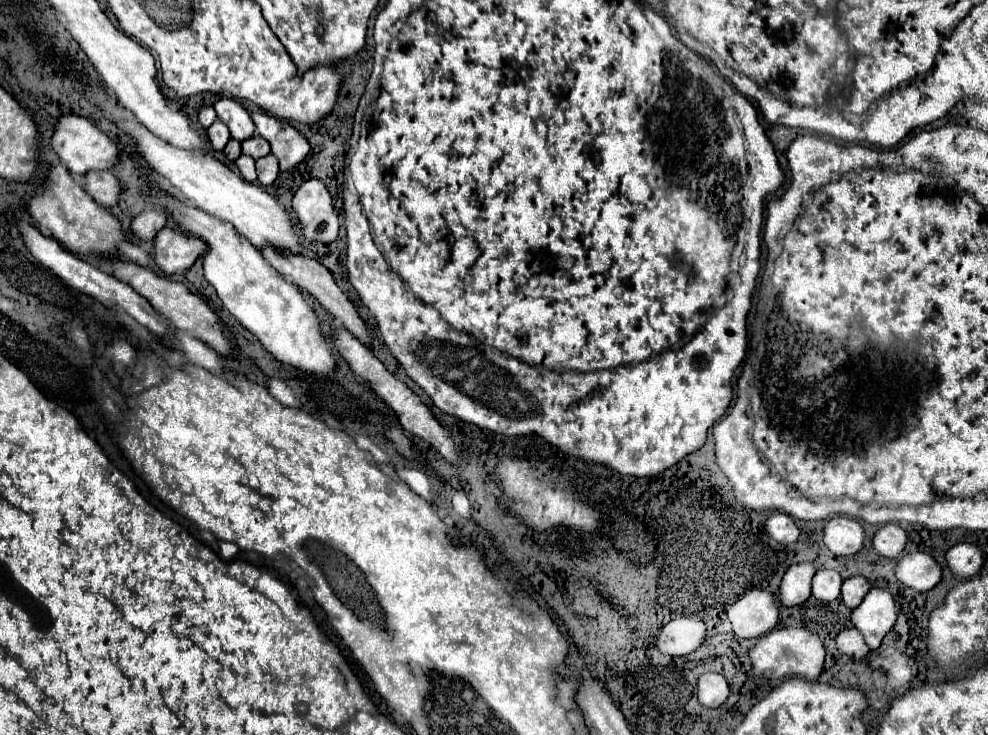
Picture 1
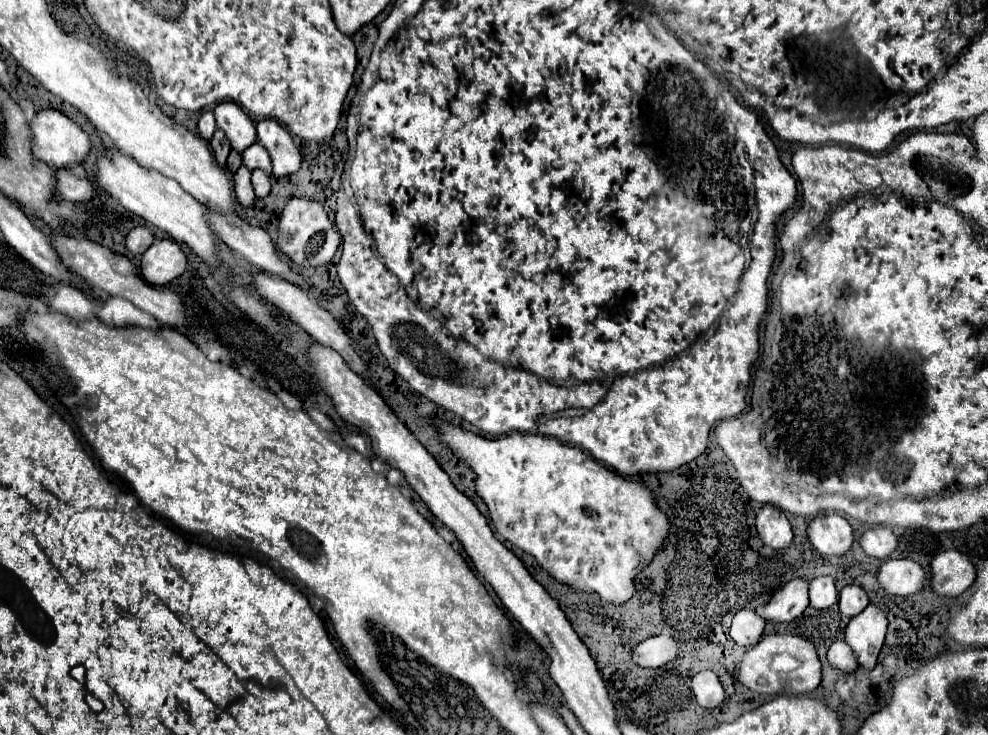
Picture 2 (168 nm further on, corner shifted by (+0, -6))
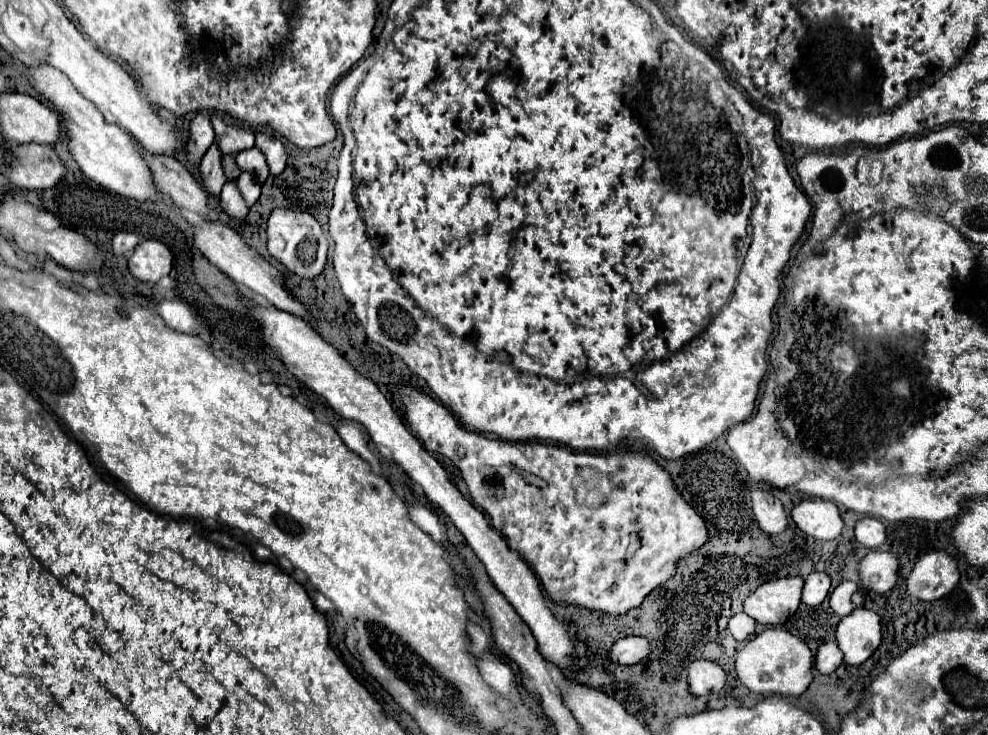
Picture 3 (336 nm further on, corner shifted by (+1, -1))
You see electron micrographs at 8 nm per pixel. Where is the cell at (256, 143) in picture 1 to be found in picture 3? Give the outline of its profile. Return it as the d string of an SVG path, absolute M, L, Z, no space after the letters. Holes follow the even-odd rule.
M251 147L251 149L241 151L235 157L235 161L237 161L237 165L239 165L241 171L251 173L259 183L263 183L269 177L269 167L267 167L265 157L261 155L261 151L257 147Z

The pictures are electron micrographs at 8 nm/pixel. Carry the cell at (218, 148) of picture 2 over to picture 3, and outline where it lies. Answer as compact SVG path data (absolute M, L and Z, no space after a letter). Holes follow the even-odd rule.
M213 143L205 153L199 171L201 171L201 181L205 191L209 191L213 199L219 199L221 187L225 185L225 175L221 169L221 151L217 151L217 143Z

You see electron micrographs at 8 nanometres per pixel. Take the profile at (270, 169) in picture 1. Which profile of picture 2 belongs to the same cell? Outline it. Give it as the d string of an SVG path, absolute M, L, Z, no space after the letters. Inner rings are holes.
M254 170L252 172L252 184L256 190L256 198L264 198L270 192L270 174L262 172L262 170Z

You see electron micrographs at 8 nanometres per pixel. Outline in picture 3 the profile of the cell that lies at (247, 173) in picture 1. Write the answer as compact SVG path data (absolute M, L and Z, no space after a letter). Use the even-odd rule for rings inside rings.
M235 181L225 183L219 205L221 205L221 209L223 209L231 219L235 219L235 221L245 219L245 215L247 215L247 211L249 211L249 209L245 207L245 201L241 199L241 195L239 195L239 191L237 191Z

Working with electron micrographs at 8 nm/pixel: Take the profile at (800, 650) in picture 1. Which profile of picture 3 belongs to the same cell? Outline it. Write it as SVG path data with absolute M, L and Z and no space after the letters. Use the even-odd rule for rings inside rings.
M779 627L765 629L761 635L755 635L751 641L747 641L747 645L739 651L735 661L739 681L749 691L759 693L763 697L769 697L769 695L797 697L805 693L805 689L813 679L811 667L813 667L811 649L801 639L797 639L795 635Z

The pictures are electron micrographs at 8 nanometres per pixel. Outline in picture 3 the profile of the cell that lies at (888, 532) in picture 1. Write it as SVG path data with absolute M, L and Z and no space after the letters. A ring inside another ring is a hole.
M861 517L855 523L855 539L869 549L877 549L885 543L885 525L875 517Z

